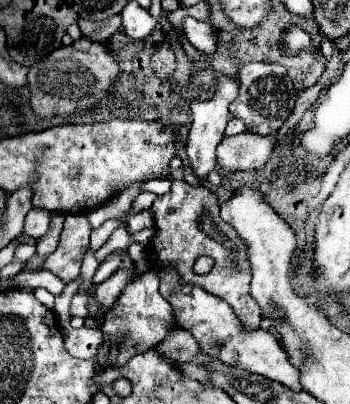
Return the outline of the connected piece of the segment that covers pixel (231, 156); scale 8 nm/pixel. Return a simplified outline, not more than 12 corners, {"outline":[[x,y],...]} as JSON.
{"outline":[[228,136],[218,144],[226,172],[264,166],[278,136]]}

